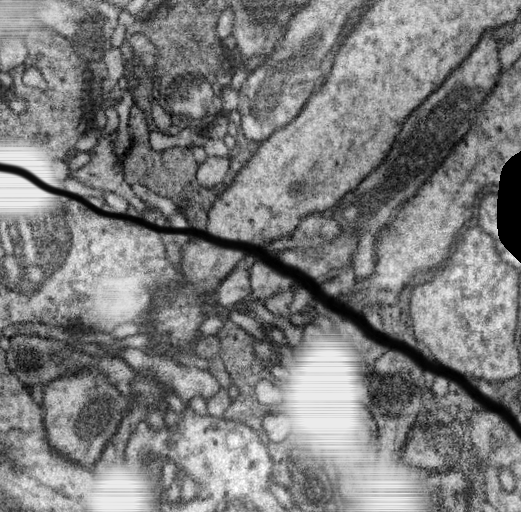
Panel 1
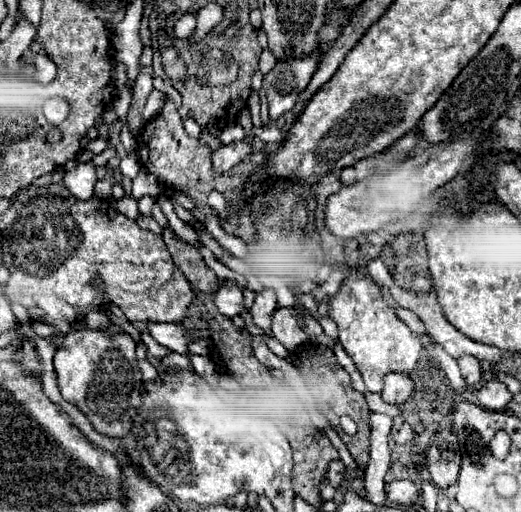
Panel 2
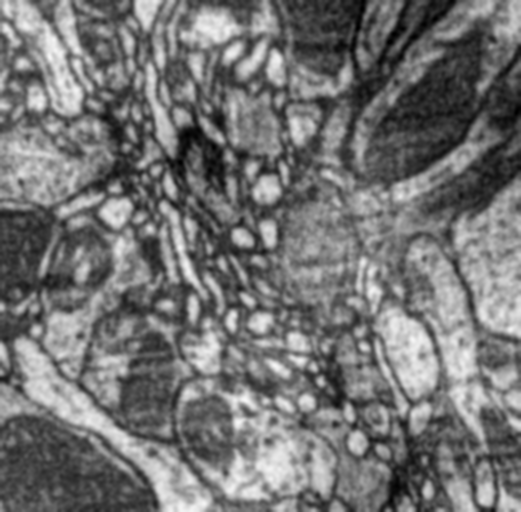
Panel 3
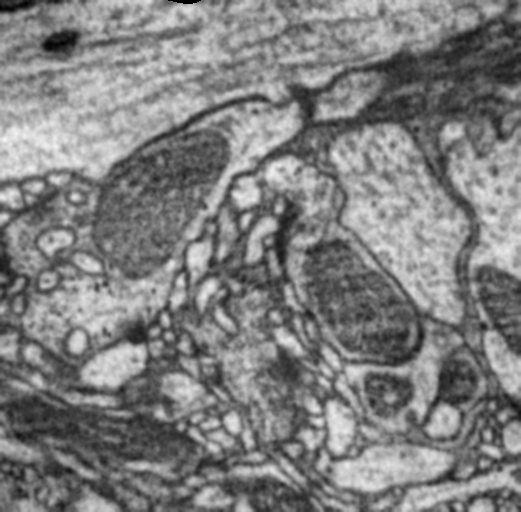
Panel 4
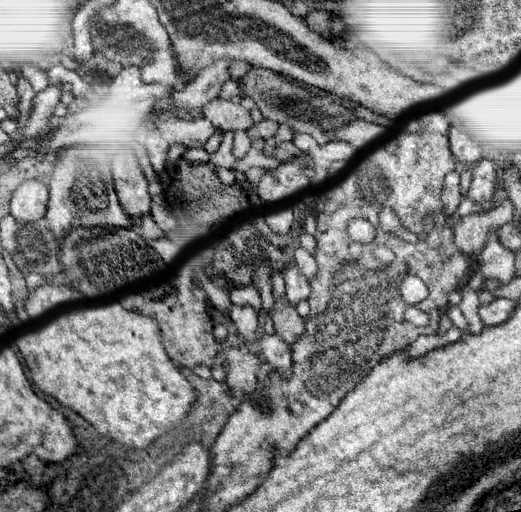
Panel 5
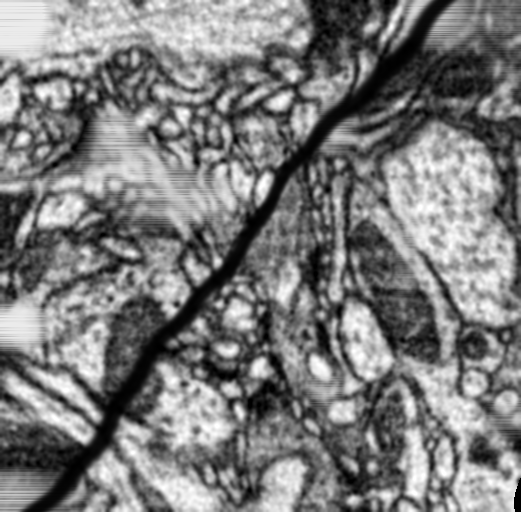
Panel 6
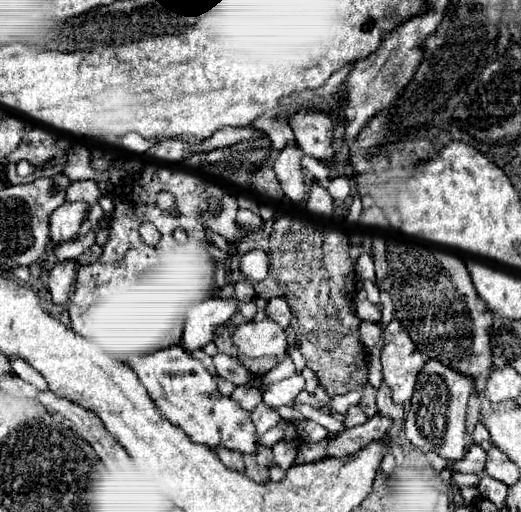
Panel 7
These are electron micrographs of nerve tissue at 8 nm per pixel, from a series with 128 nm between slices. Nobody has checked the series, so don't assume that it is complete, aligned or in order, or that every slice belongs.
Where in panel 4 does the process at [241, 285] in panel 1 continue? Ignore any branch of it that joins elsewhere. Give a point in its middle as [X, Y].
[110, 370]

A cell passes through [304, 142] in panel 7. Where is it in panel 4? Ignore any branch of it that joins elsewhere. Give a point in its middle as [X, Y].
[365, 313]

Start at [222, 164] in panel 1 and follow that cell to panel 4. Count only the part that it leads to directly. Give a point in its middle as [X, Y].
[201, 254]

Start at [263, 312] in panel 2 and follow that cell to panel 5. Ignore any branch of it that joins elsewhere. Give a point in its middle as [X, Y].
[289, 181]

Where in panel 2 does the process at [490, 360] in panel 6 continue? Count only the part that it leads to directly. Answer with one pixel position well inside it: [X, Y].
[470, 367]

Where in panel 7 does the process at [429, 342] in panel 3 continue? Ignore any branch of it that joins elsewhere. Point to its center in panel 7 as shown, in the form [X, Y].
[403, 364]

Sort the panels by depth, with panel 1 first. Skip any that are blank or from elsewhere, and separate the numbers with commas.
1, 2, 3, 6, 7, 5, 4

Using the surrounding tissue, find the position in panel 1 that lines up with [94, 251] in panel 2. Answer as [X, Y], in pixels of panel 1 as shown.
[82, 259]

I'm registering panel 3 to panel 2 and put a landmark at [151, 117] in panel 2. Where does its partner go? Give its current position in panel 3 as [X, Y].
[181, 131]

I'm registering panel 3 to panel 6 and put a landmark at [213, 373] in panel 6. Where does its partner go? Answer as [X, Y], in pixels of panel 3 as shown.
[273, 397]

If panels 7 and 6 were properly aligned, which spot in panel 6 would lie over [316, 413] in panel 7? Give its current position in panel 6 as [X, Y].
[276, 396]

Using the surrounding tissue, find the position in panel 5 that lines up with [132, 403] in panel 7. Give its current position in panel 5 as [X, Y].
[379, 97]

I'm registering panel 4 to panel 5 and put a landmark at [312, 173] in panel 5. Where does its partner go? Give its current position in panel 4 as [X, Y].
[167, 388]

